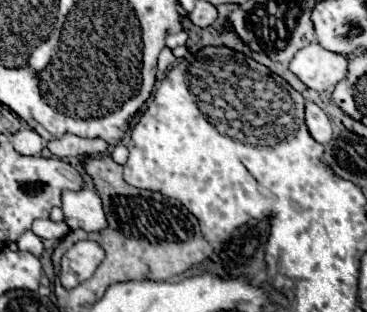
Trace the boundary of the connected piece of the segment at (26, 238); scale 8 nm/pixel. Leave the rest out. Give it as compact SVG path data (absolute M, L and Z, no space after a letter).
M32 231L22 233L22 237L16 241L16 245L18 245L20 251L28 251L28 253L32 253L34 257L40 257L40 255L44 253L44 243L42 243L42 239L36 237Z

